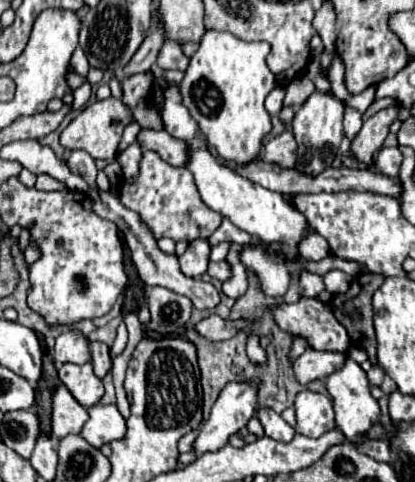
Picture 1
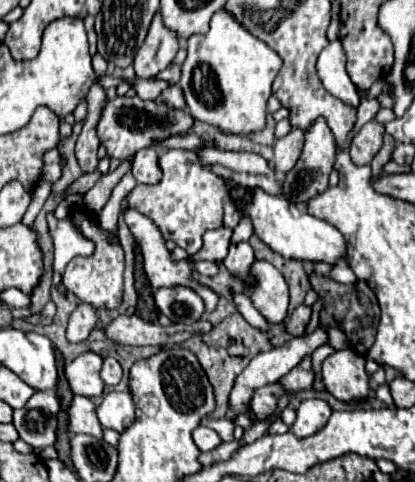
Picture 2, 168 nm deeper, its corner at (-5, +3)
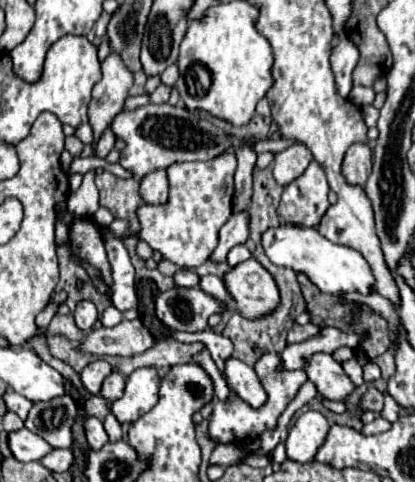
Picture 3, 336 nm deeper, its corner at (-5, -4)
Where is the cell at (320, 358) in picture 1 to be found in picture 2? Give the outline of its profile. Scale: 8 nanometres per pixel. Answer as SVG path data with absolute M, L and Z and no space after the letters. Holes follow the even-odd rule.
M307 356L301 360L289 374L285 374L279 384L283 384L285 390L297 392L297 390L307 390L313 384L313 370L311 370L311 358Z

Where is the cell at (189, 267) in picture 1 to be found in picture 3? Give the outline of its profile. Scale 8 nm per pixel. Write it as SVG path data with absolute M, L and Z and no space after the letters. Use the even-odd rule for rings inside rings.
M247 211L231 215L231 219L219 231L219 243L217 243L215 251L211 253L211 261L213 263L223 263L227 259L227 253L229 253L231 247L235 247L239 243L245 243L247 233L249 233L249 215L247 215Z

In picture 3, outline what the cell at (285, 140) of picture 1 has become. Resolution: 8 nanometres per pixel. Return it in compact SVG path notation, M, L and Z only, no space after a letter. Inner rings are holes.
M293 143L291 147L283 149L281 153L275 155L275 167L273 167L273 177L279 185L287 185L293 179L297 179L313 159L311 151L303 143Z

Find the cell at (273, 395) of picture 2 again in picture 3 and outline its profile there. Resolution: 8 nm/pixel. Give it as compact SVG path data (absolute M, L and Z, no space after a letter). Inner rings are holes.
M229 357L227 363L225 363L225 373L227 373L229 389L233 389L253 409L259 409L259 407L263 407L267 403L267 393L261 387L253 367L245 365L239 359Z

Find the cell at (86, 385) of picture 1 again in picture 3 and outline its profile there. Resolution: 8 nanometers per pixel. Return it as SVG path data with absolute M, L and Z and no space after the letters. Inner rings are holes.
M97 359L97 361L89 363L89 365L79 373L79 377L81 377L85 389L87 389L91 395L99 395L101 383L103 383L103 379L105 379L111 371L113 371L113 369L111 369L111 365L109 365L107 361Z

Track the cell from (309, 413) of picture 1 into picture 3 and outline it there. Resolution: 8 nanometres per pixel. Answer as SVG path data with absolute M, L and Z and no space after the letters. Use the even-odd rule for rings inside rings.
M319 411L303 413L295 421L285 441L287 457L297 463L309 463L315 457L315 451L321 447L327 431L329 431L329 423Z

